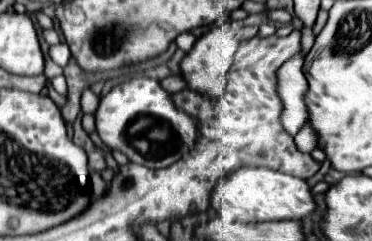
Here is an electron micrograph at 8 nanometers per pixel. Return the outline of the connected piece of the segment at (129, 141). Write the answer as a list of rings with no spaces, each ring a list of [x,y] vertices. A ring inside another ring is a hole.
[[[134,78],[134,80],[128,80],[120,86],[112,88],[106,96],[100,98],[100,104],[98,104],[94,118],[96,118],[98,136],[108,148],[126,154],[130,162],[144,164],[146,168],[166,168],[166,166],[178,162],[190,150],[190,146],[194,146],[194,142],[198,138],[194,118],[180,112],[172,104],[170,94],[160,88],[158,80],[152,80],[152,78]]]

